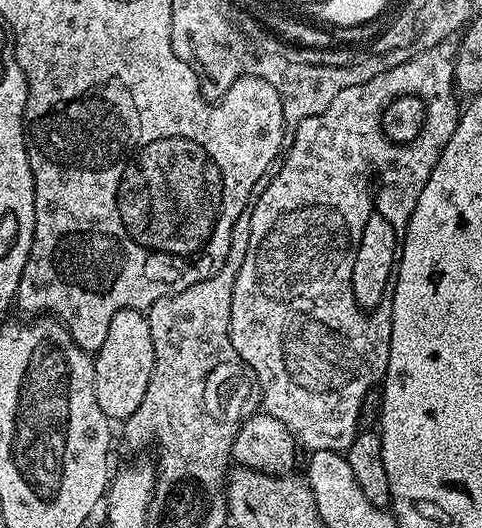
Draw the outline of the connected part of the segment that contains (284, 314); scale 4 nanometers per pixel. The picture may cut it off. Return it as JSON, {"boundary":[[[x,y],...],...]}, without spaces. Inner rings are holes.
{"boundary":[[[455,38],[439,41],[438,45],[418,53],[405,64],[398,65],[397,68],[380,73],[370,81],[363,82],[362,85],[350,85],[350,89],[342,89],[342,93],[338,93],[338,97],[334,97],[334,101],[330,101],[330,105],[326,105],[326,109],[322,113],[300,119],[297,122],[296,136],[293,139],[291,136],[286,147],[286,154],[279,164],[280,172],[276,176],[273,174],[263,184],[264,192],[262,192],[262,187],[251,204],[250,241],[246,249],[246,257],[242,261],[242,269],[238,269],[236,274],[232,304],[230,305],[230,337],[234,341],[234,349],[238,349],[242,361],[246,361],[248,368],[256,374],[263,410],[278,421],[282,421],[282,425],[286,425],[286,429],[290,429],[297,444],[301,448],[308,447],[309,452],[347,452],[348,446],[358,433],[356,422],[360,419],[360,406],[364,403],[364,394],[375,383],[377,386],[383,380],[384,372],[388,369],[390,333],[392,332],[392,298],[408,222],[414,213],[414,205],[418,205],[418,197],[422,193],[434,165],[438,165],[438,157],[442,157],[442,149],[446,149],[450,137],[454,137],[454,129],[458,129],[460,120],[462,107],[461,104],[456,104],[458,96],[454,85],[456,45]],[[403,95],[417,95],[423,101],[424,128],[421,129],[420,136],[414,141],[392,143],[385,137],[380,124],[382,113],[386,109],[386,105],[390,105],[390,101]]]}

